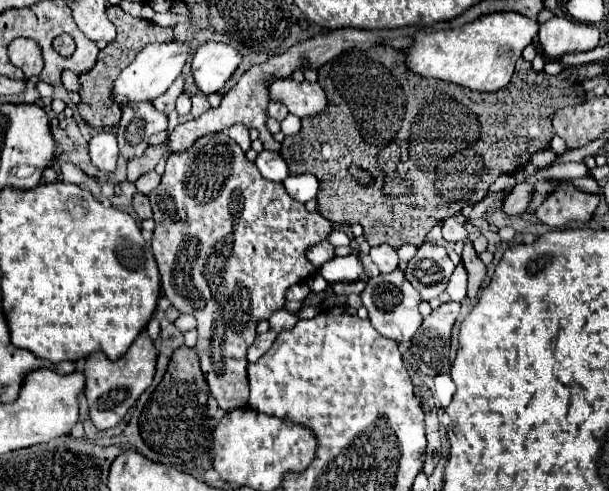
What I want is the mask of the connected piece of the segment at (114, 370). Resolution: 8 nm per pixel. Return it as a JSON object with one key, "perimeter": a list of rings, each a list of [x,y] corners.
{"perimeter":[[[144,331],[128,349],[128,353],[124,357],[120,357],[118,361],[110,361],[106,359],[104,353],[94,353],[90,357],[86,357],[86,387],[84,387],[84,395],[88,399],[88,415],[90,421],[96,425],[96,429],[110,429],[114,425],[118,425],[124,415],[128,413],[128,409],[136,403],[136,399],[144,393],[144,389],[152,383],[154,377],[154,367],[156,367],[156,349],[154,343],[150,341],[148,333]]]}

